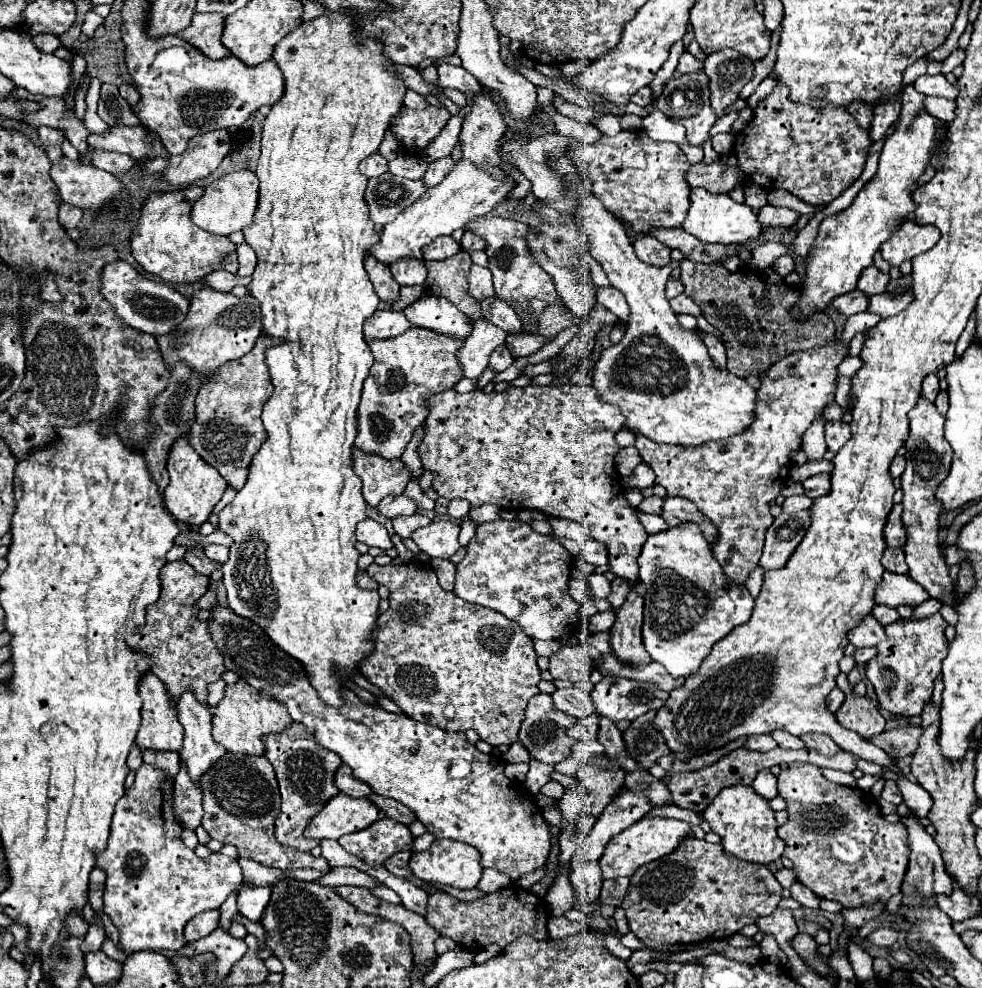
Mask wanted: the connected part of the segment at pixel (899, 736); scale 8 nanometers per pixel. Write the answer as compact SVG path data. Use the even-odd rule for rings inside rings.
M899 727L895 731L887 731L883 735L877 735L875 739L869 739L877 747L883 747L893 759L913 755L917 749L921 727Z

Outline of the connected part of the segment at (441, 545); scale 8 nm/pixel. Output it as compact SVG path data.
M437 521L427 527L417 529L411 539L419 545L423 553L429 557L441 557L441 559L451 559L457 549L459 549L459 531L461 527L451 521Z

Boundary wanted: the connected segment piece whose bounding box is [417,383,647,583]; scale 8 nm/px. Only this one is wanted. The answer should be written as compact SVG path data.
M529 385L509 387L501 393L485 393L481 389L457 393L455 389L447 389L431 395L427 399L427 409L425 435L417 453L423 471L435 473L433 489L441 497L465 499L471 507L491 503L501 509L535 509L551 517L577 521L591 529L593 539L605 543L611 571L631 583L637 581L637 555L643 547L643 539L647 539L647 531L625 499L623 479L613 461L619 451L615 433L623 427L623 415L619 415L617 407L599 403L591 385Z

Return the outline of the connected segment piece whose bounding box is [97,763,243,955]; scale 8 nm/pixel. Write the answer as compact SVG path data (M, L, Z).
M143 763L133 787L125 791L115 807L107 851L99 855L97 867L107 873L103 911L117 927L119 949L127 955L137 951L179 951L185 943L185 923L201 911L221 907L243 883L237 859L223 853L201 859L183 845L171 799L173 777Z

